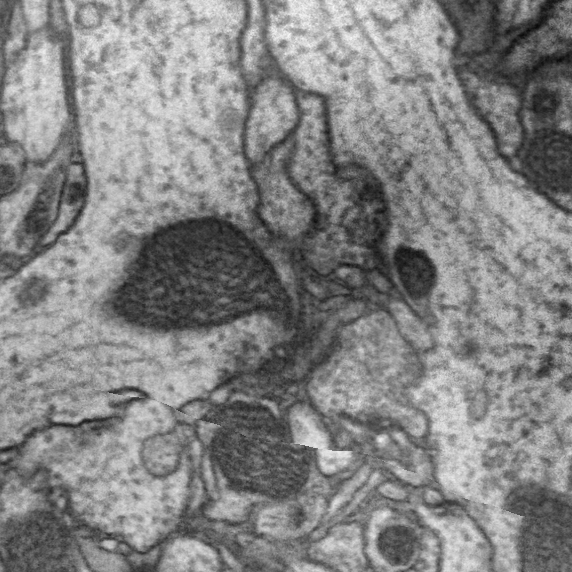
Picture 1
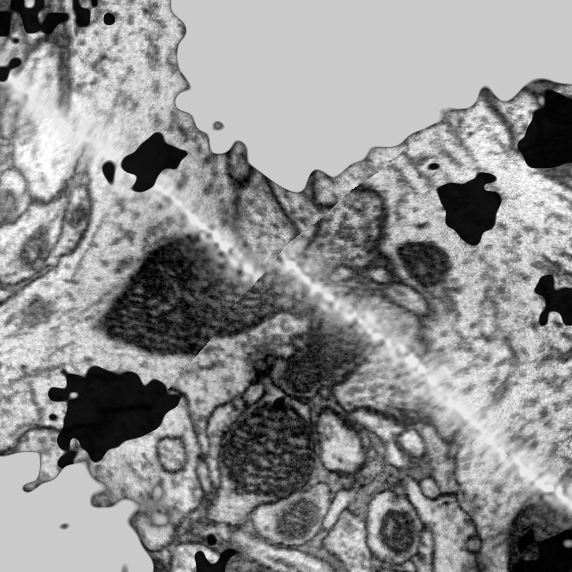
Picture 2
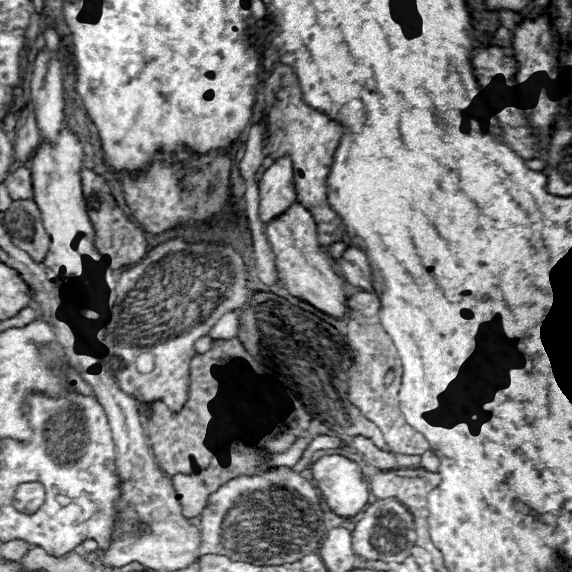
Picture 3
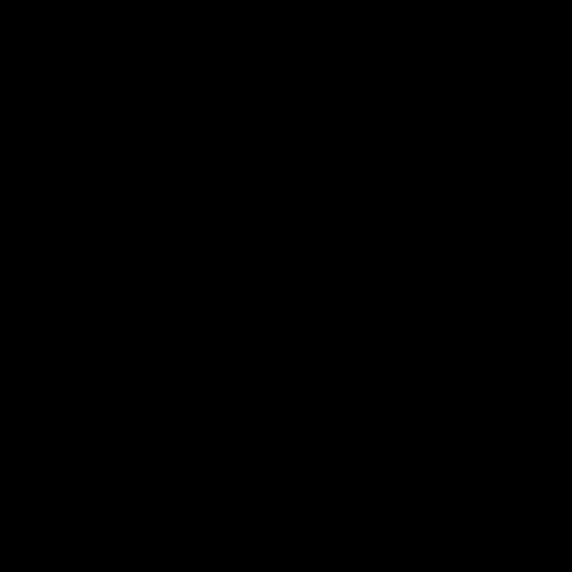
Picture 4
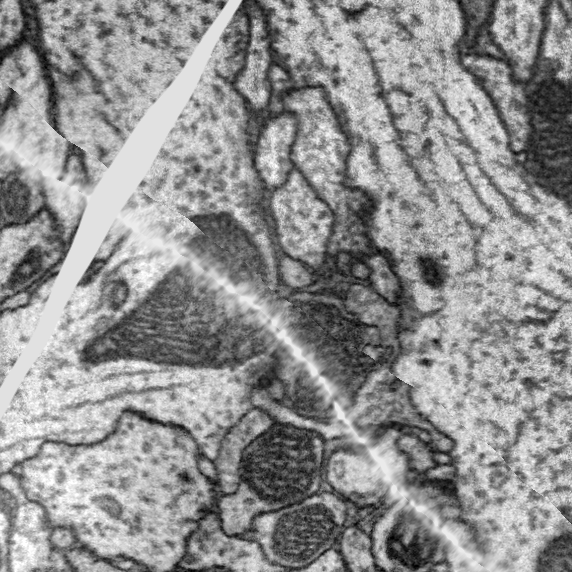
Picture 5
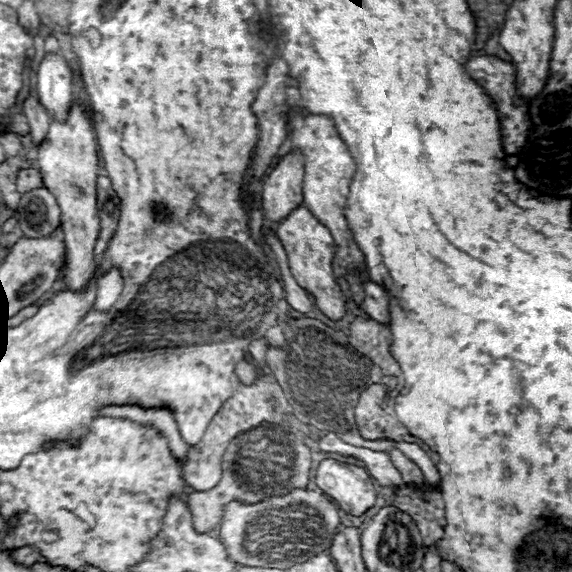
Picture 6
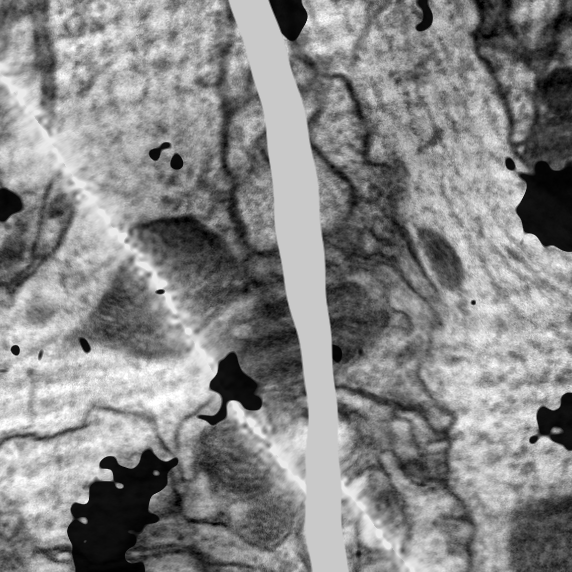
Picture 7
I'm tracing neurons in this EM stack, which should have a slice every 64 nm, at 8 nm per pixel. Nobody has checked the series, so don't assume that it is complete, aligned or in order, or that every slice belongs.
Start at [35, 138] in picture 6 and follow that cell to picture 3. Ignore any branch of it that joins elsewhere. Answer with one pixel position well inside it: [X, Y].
[29, 137]

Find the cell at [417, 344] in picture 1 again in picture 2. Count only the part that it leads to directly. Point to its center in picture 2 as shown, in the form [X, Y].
[399, 293]

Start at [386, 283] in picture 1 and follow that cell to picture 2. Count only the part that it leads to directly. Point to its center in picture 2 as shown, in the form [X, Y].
[379, 274]

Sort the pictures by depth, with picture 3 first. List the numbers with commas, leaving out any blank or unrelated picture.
3, 6, 5, 7, 2, 1

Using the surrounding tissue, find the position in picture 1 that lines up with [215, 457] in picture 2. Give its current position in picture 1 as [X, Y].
[208, 456]

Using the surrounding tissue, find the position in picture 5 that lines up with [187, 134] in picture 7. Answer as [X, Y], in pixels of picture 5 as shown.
[214, 129]

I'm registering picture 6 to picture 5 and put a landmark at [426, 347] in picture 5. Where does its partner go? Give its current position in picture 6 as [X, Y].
[427, 374]

